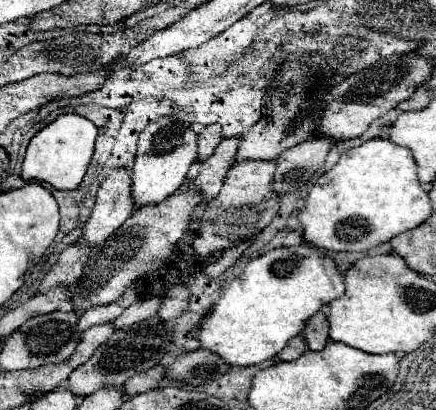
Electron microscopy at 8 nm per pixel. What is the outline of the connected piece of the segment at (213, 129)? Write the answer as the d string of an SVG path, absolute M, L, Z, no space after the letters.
M218 123L208 125L200 135L198 135L198 161L208 159L218 143L222 141L222 127Z

